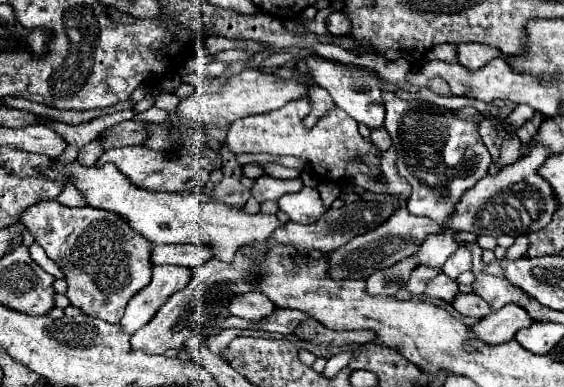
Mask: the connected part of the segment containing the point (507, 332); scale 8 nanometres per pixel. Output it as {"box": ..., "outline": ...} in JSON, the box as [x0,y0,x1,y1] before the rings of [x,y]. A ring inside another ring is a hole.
{"box":[470,303,534,345],"outline":[[[514,303],[508,307],[502,307],[496,313],[490,313],[488,317],[474,323],[470,329],[476,337],[476,341],[484,345],[500,345],[510,339],[514,339],[516,331],[530,327],[534,321],[528,319],[528,313],[522,307],[516,307]]]}

